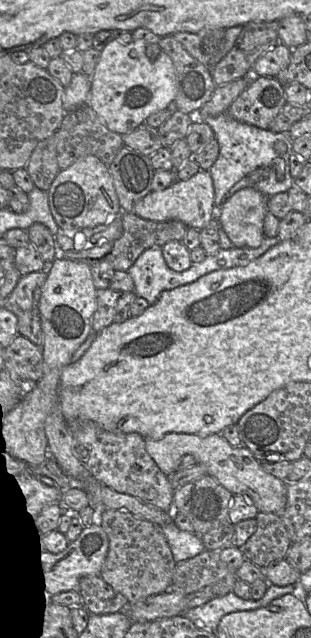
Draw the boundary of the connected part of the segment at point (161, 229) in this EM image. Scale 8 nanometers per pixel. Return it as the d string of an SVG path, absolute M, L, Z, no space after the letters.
M121 212L122 234L110 242L98 244L92 248L79 251L59 253L66 259L94 265L99 262L108 262L115 271L127 271L143 251L153 246L162 247L171 240L181 241L187 233L188 226L181 221L152 221L139 217L133 212Z

